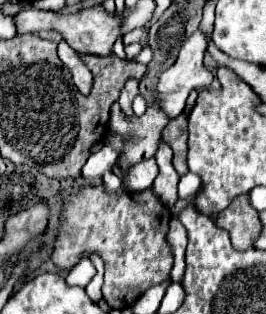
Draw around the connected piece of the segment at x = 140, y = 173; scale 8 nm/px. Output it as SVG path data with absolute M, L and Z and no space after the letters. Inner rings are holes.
M154 158L150 160L144 160L140 164L136 164L130 172L128 172L128 178L126 178L126 186L128 190L146 190L152 186L154 178L158 174L158 164Z

